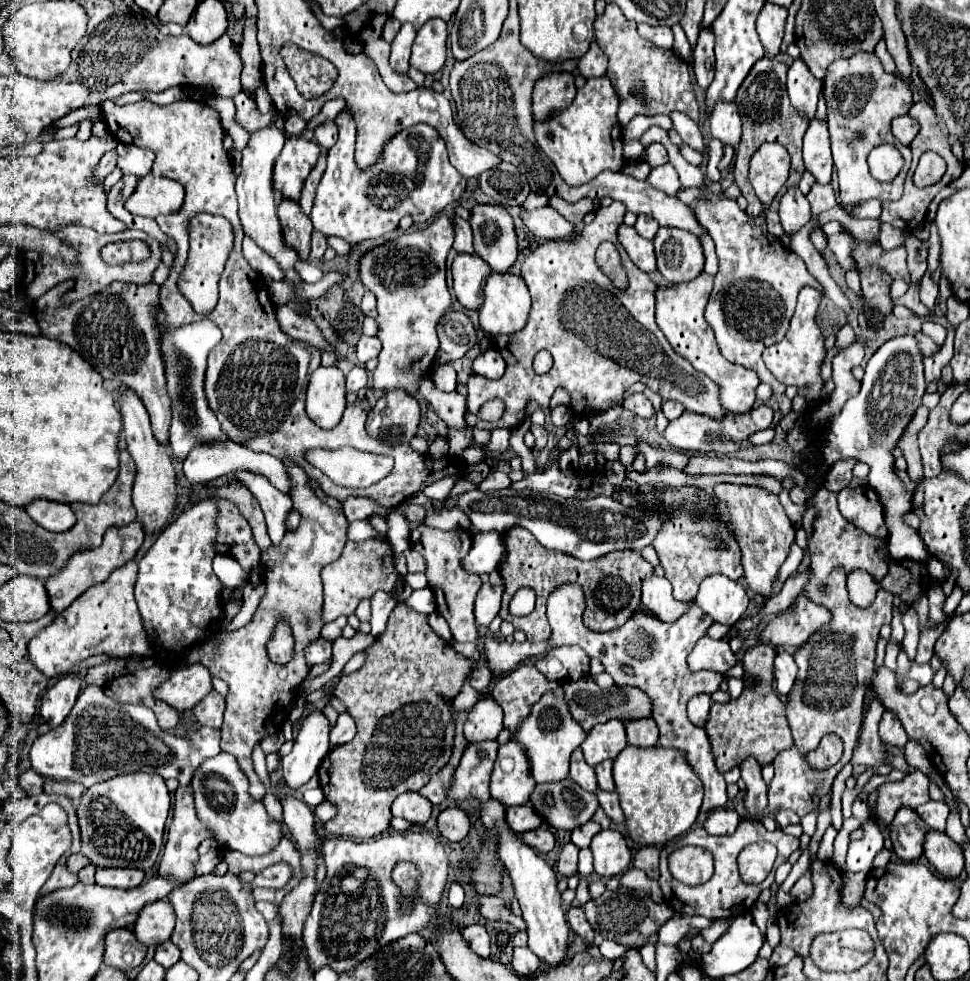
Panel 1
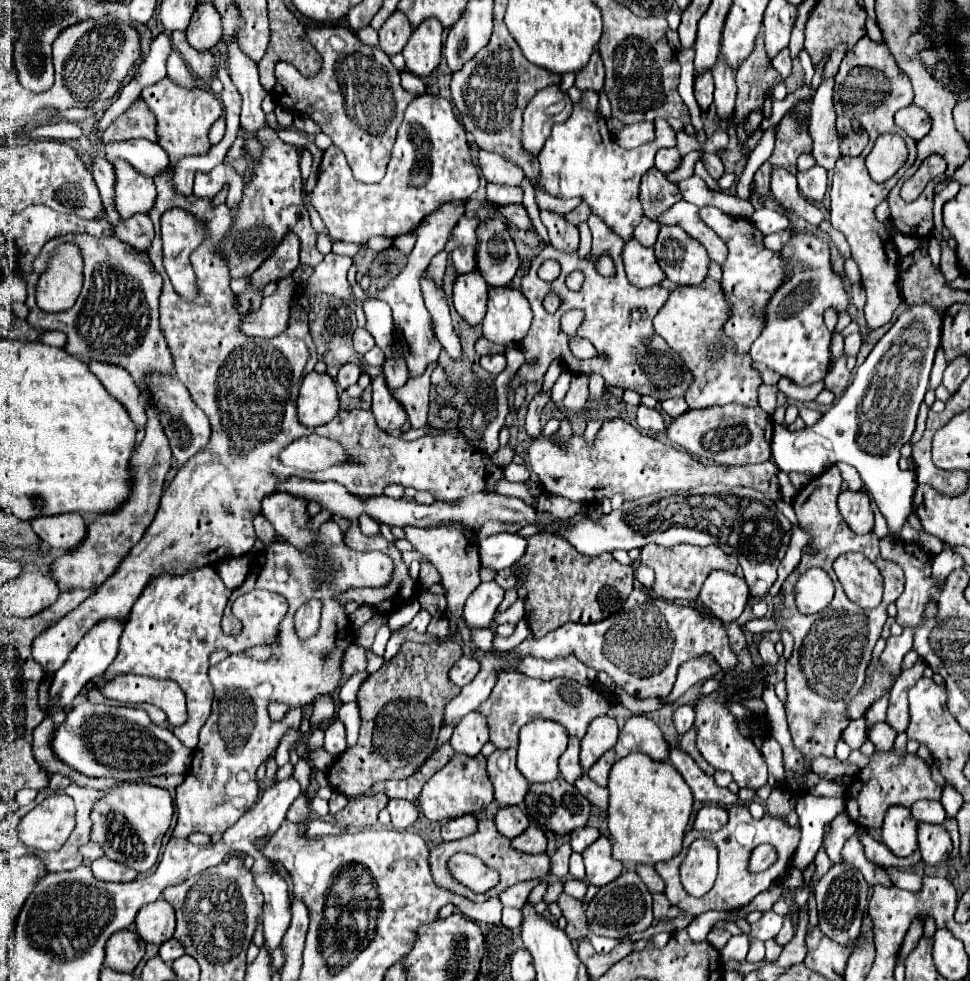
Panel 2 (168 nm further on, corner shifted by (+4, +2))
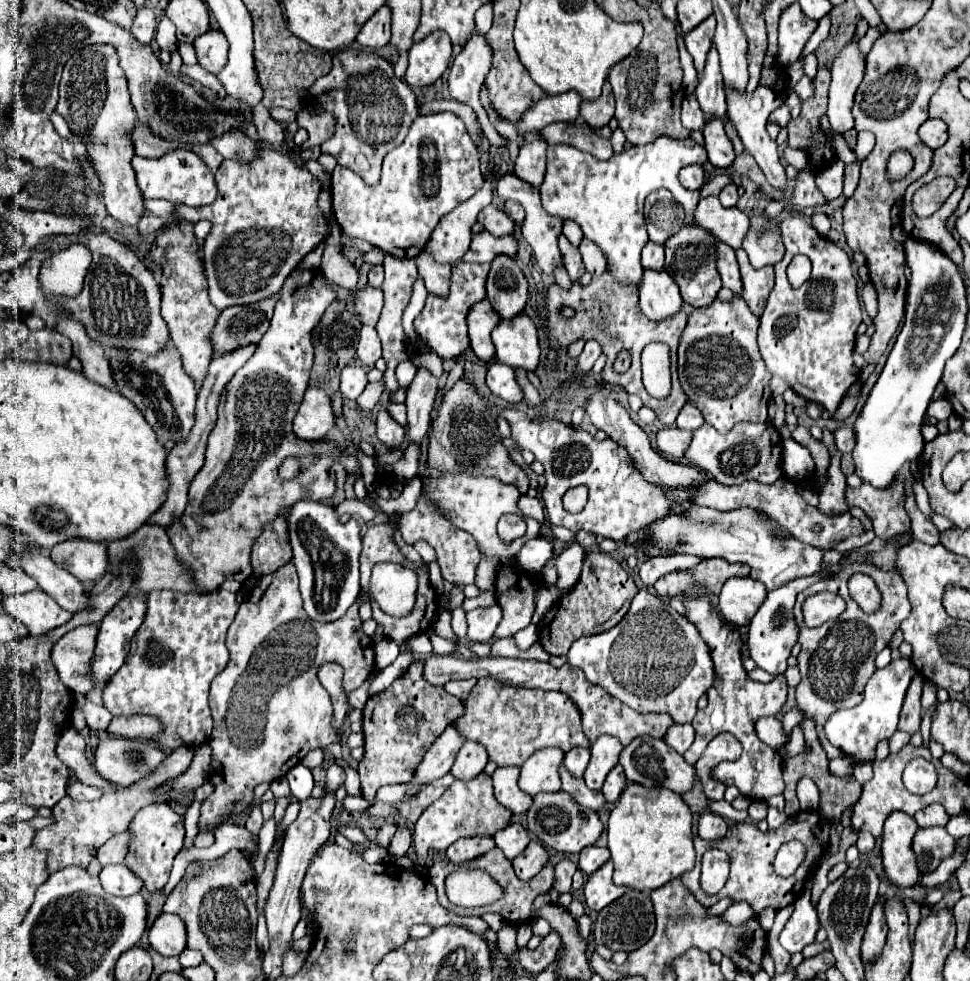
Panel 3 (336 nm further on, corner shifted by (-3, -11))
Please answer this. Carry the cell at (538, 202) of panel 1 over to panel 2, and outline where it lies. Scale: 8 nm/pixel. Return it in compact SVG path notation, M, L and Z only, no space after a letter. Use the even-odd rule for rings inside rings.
M540 211L540 217L548 229L550 243L554 245L554 249L564 253L574 253L578 249L578 229L572 223L568 223L562 217L556 217L554 213L544 211Z

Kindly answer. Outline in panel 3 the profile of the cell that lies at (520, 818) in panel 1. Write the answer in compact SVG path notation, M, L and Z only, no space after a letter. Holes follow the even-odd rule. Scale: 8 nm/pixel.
M507 824L503 830L499 830L495 836L497 848L503 850L503 854L513 860L519 852L523 852L529 844L529 834L521 824Z

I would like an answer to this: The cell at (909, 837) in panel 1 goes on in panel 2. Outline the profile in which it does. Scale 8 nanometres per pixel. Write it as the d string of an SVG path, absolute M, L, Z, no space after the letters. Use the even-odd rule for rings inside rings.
M892 805L884 817L882 843L896 855L908 857L918 849L916 841L916 819L910 815L908 807Z

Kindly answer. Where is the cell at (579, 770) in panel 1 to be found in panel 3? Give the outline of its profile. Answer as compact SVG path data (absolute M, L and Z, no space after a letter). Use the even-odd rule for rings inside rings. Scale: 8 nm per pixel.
M573 748L565 754L565 768L575 776L581 778L589 764L589 748Z

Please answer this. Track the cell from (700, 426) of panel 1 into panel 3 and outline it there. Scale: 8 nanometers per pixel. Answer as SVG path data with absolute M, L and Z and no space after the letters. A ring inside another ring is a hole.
M737 422L727 434L719 434L711 424L703 424L693 432L691 444L685 452L685 458L707 472L721 484L735 486L745 480L759 480L763 484L773 484L783 476L781 472L781 436L769 424L753 424L753 422Z

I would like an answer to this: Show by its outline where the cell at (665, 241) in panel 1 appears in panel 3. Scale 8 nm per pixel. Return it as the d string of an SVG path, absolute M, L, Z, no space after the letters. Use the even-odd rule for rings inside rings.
M685 226L673 234L665 242L665 272L677 282L687 304L695 308L709 306L721 288L721 278L715 268L715 240L711 232L701 226Z

